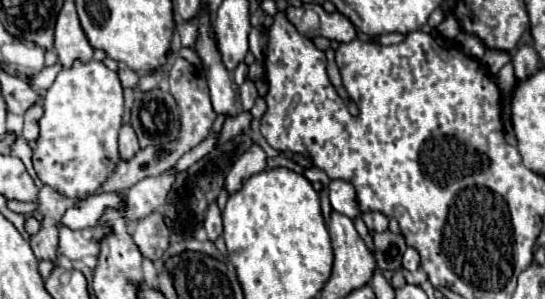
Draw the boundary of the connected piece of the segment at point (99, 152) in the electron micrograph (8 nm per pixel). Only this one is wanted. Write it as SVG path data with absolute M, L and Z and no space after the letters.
M76 61L70 69L62 69L52 83L52 87L46 91L46 97L42 99L44 115L40 117L40 135L32 145L32 163L36 169L36 175L40 181L60 195L82 203L88 197L92 197L114 173L114 167L120 163L120 151L118 151L118 131L122 125L122 113L124 113L124 97L122 97L122 85L116 71L110 71L102 61L88 61L80 63Z

